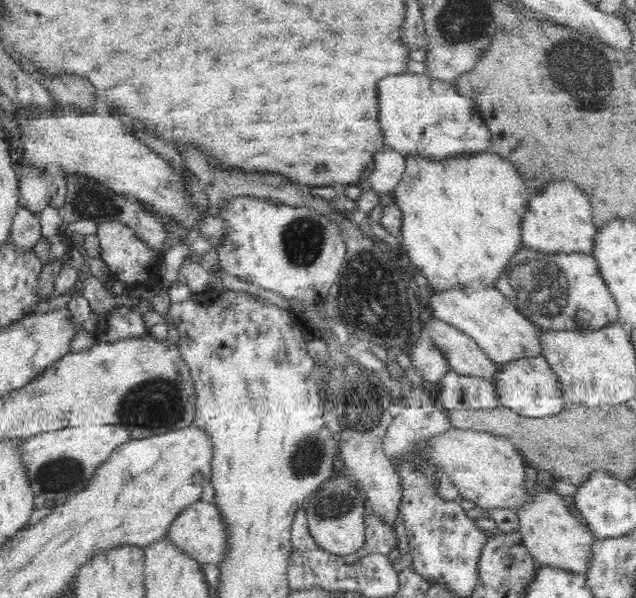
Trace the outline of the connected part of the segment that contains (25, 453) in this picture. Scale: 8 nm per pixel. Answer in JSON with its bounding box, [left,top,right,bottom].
[22,425,133,496]

